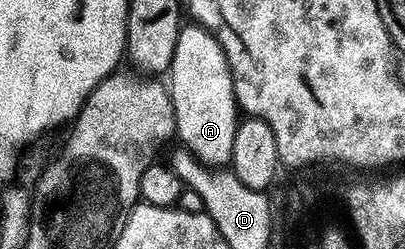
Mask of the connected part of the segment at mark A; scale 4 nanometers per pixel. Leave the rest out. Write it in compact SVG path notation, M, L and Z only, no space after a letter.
M199 25L191 26L181 30L170 70L176 135L187 151L201 163L210 168L223 168L232 157L238 122L232 70L228 67L228 59L215 35Z

